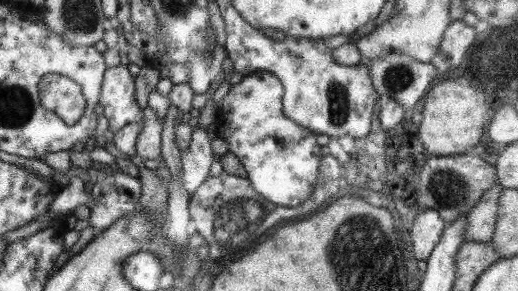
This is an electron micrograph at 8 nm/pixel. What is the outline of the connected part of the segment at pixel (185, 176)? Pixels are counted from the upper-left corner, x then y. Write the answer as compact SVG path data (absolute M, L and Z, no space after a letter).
M196 126L190 137L188 149L180 152L180 182L189 196L208 176L209 166L213 161L212 155L206 129Z

